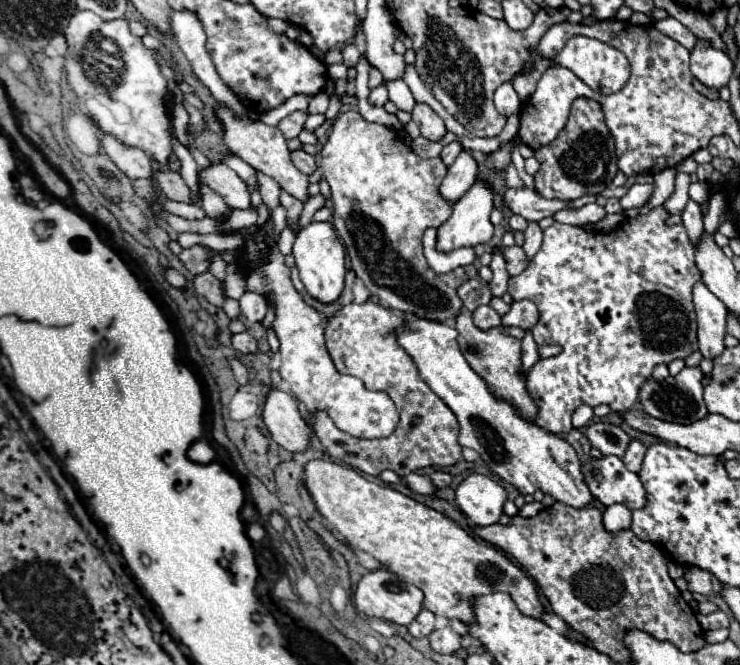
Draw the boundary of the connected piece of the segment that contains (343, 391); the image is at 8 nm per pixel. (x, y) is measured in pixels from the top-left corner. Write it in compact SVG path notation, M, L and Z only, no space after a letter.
M265 228L253 230L249 240L241 246L241 270L247 280L247 290L251 292L273 292L277 300L277 318L275 318L275 332L281 342L279 354L283 360L283 366L279 368L281 378L289 384L291 394L305 404L309 412L325 412L331 416L335 426L355 438L387 438L399 424L399 412L393 404L393 400L385 392L369 392L365 384L355 376L343 376L337 372L331 356L325 348L325 324L327 320L321 320L319 312L305 304L301 294L295 292L289 268L283 262L283 256L279 250L269 244L269 238L265 236Z

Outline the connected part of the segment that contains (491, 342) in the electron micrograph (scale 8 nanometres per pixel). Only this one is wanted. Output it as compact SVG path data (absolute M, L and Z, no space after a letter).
M465 308L461 310L461 316L457 316L455 322L457 322L455 328L459 332L457 342L461 346L461 352L463 352L465 360L469 362L469 366L487 382L491 394L497 400L509 402L521 418L525 418L529 422L535 422L535 418L537 418L537 402L529 396L527 374L521 370L521 342L517 338L505 336L499 328L491 328L489 332L481 332L473 324L471 312L467 312Z

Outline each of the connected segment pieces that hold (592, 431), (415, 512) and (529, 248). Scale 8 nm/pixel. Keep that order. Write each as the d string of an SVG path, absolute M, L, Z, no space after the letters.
M595 422L589 424L585 430L585 436L589 438L591 446L597 448L603 456L615 454L615 456L623 456L627 444L629 444L629 436L623 432L621 426L609 424L609 422Z
M311 460L305 468L305 486L323 518L337 528L353 548L371 554L389 572L423 590L423 606L435 616L475 624L473 600L491 592L509 592L523 616L541 620L545 608L533 580L503 552L477 542L455 520L397 492L365 480L353 468Z
M531 220L529 226L527 226L527 230L525 230L525 246L523 246L527 258L533 258L535 256L535 252L541 246L541 238L543 238L543 230L539 228L537 222Z

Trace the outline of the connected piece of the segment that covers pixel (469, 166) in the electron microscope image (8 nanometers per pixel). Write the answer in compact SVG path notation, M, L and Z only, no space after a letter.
M463 150L457 160L449 166L447 176L441 184L441 196L449 202L457 202L477 178L477 160Z

